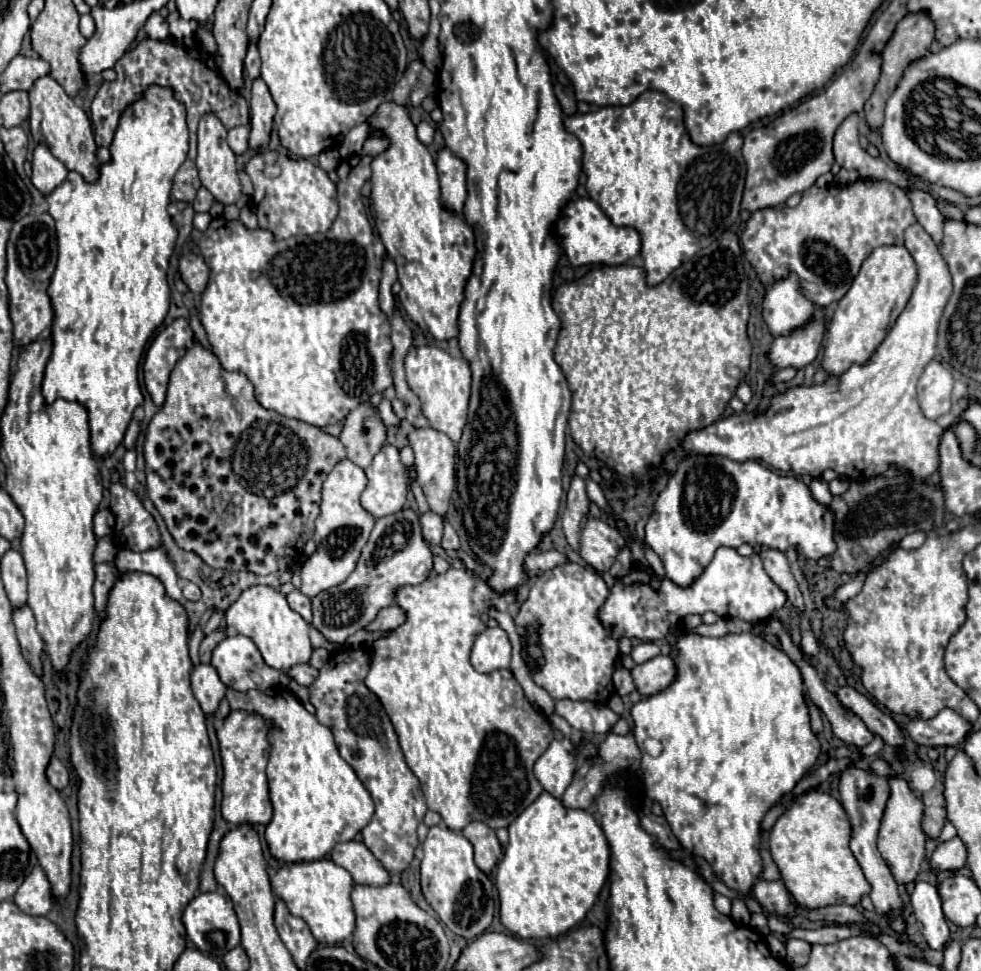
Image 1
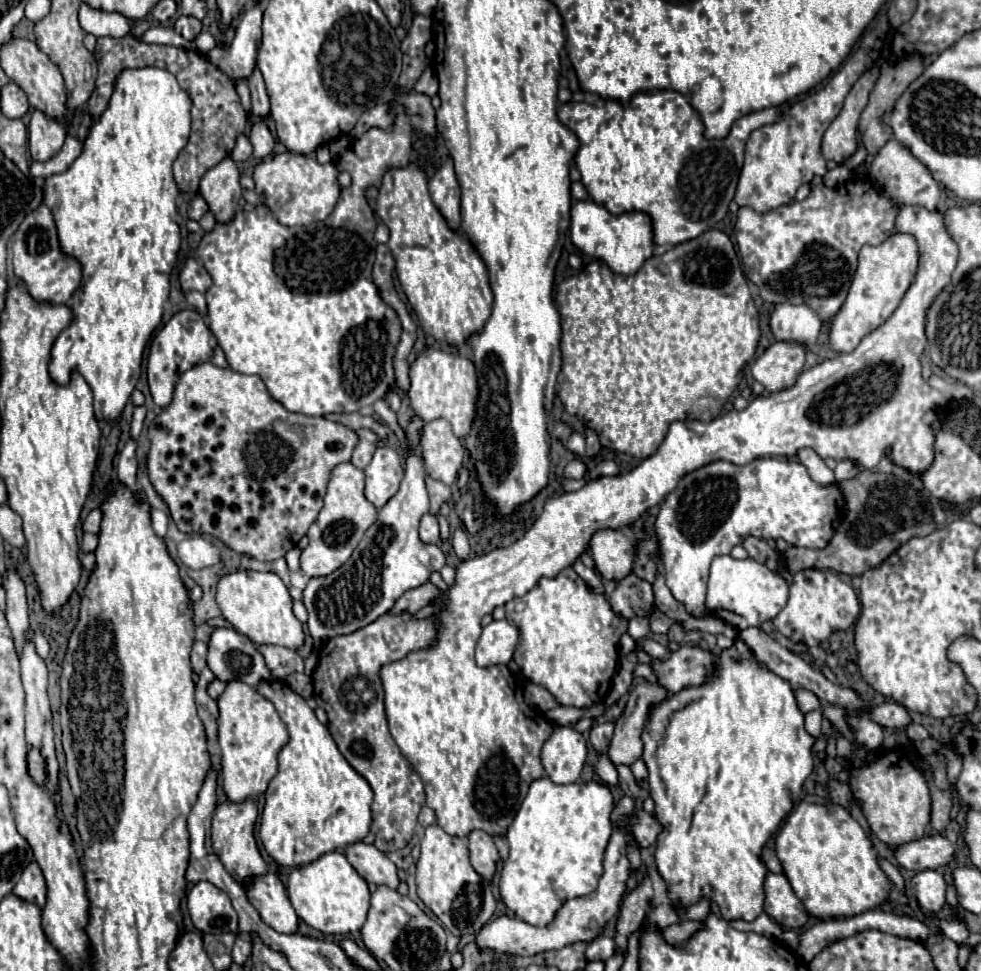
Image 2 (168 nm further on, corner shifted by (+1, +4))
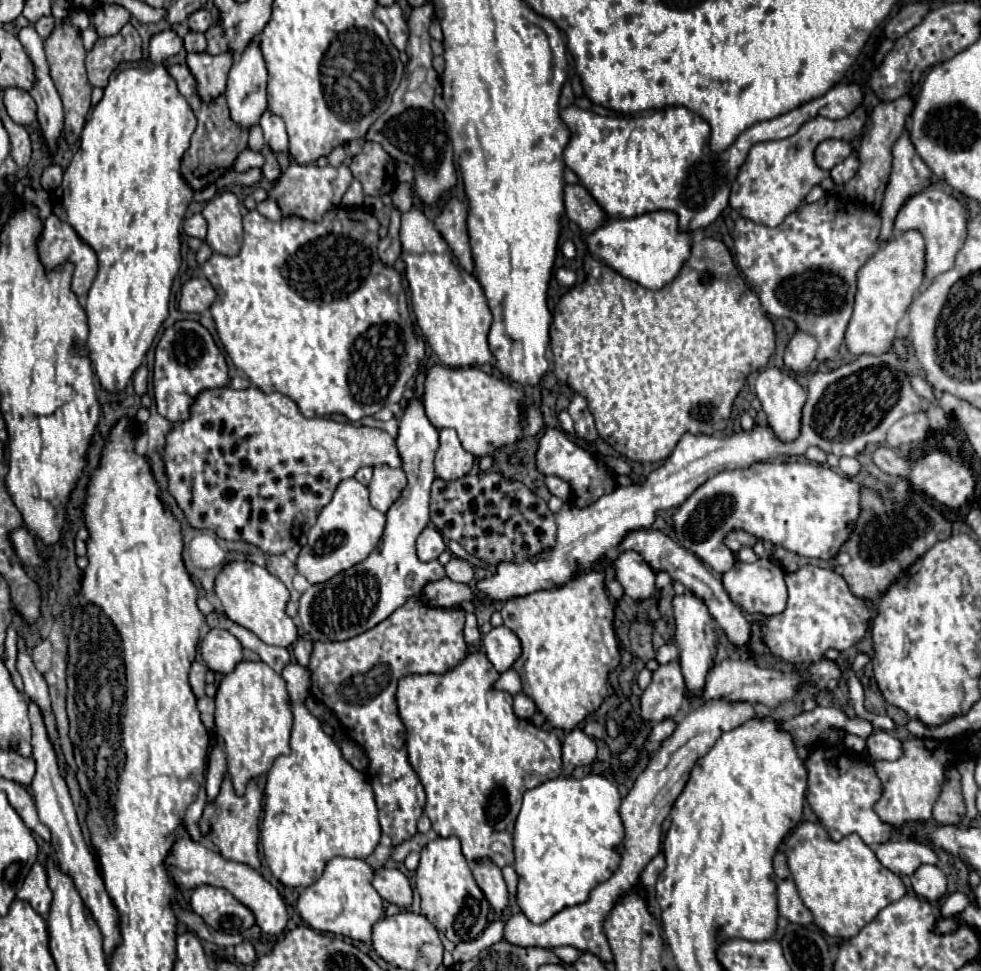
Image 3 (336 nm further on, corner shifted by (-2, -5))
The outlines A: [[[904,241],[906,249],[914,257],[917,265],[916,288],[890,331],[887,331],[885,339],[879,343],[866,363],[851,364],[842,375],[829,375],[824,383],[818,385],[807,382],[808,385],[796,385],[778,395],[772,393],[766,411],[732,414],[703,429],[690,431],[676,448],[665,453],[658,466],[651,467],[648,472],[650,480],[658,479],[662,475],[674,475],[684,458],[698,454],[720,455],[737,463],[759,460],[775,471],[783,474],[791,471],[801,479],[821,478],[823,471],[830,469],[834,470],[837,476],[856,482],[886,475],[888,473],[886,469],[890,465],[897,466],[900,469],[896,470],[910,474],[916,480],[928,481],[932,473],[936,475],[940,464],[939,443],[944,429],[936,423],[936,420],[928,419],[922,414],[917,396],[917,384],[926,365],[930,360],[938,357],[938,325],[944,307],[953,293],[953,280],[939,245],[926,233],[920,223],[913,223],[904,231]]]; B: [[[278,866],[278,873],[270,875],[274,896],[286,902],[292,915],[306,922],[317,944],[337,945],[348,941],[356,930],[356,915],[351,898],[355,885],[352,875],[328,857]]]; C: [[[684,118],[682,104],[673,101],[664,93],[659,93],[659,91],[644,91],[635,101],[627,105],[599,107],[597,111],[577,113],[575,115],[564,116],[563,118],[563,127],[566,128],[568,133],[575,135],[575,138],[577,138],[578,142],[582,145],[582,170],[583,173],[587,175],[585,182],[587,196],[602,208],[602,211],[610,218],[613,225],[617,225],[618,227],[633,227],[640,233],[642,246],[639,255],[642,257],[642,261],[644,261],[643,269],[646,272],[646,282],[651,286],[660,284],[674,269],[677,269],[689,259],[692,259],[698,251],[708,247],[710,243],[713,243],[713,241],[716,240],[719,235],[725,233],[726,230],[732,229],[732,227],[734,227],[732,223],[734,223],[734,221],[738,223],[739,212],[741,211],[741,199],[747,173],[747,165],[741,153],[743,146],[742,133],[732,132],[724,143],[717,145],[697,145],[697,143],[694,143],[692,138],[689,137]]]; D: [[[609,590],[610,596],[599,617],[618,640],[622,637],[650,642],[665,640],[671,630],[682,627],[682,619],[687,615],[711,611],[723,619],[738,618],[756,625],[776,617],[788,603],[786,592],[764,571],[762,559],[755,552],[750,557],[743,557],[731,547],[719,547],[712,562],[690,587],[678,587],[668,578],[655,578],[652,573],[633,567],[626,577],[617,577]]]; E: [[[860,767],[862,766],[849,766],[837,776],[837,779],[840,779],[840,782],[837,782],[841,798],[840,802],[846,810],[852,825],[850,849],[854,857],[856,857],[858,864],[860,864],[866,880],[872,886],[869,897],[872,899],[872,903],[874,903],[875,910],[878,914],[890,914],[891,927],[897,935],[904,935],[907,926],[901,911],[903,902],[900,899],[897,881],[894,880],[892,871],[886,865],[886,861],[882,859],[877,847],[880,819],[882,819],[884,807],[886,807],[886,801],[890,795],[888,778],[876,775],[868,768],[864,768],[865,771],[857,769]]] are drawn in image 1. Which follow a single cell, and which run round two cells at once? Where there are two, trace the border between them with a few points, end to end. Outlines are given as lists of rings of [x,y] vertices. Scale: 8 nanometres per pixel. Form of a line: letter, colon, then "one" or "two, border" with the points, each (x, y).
A: one
B: one
C: one
D: one
E: one

